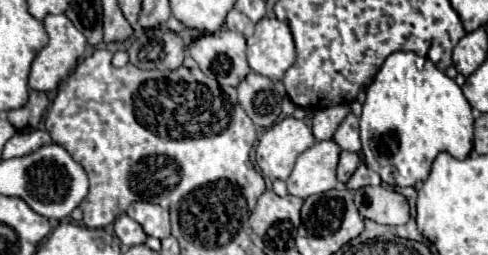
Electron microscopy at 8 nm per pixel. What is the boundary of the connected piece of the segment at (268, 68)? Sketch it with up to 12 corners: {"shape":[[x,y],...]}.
{"shape":[[262,18],[254,32],[254,72],[282,80],[296,50],[286,22]]}

